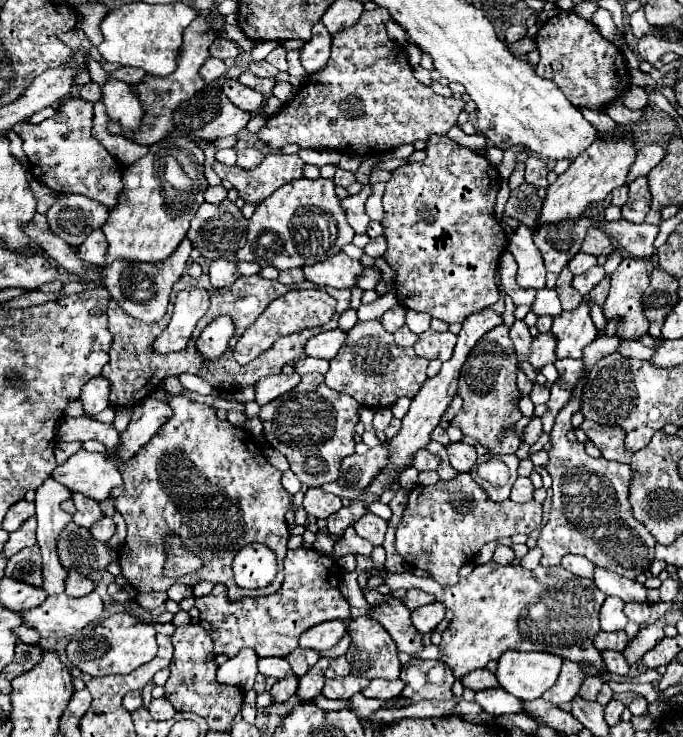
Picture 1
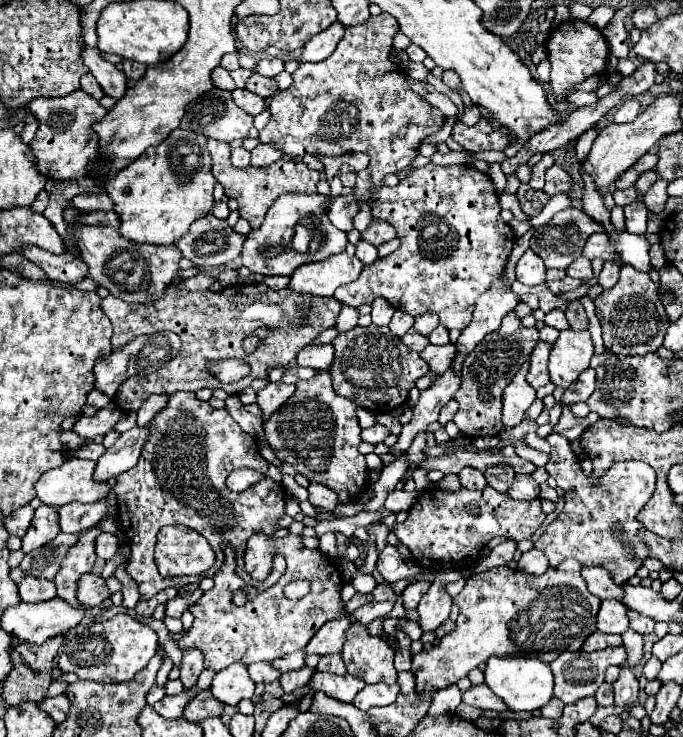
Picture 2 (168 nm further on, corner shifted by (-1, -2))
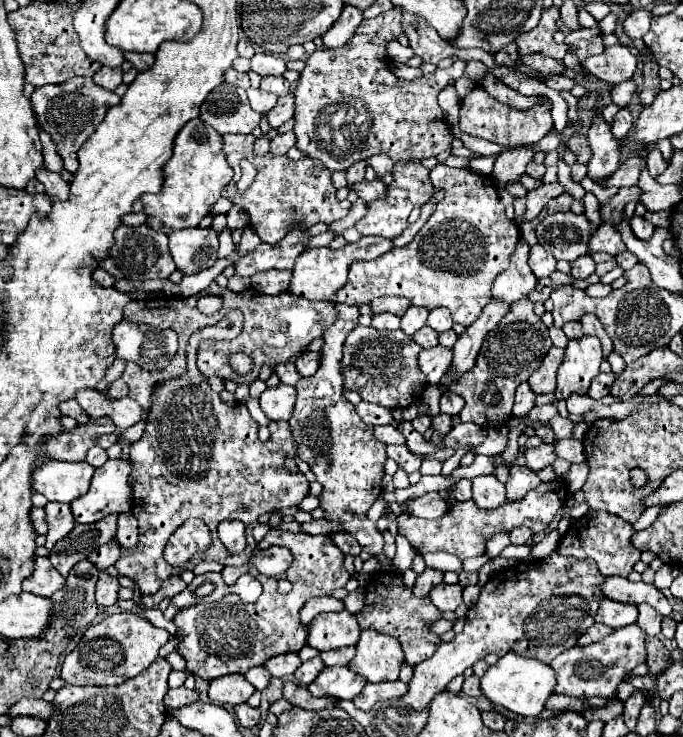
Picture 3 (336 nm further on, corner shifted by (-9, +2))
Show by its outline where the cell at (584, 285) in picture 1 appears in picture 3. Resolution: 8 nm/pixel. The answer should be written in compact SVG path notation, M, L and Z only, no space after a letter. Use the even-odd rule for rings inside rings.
M555 270L551 276L538 280L537 284L542 287L553 286L553 284L555 284L555 286L565 286L565 284L573 284L573 280L575 280L575 278L573 278L571 274L563 274L563 272L557 272L557 270Z

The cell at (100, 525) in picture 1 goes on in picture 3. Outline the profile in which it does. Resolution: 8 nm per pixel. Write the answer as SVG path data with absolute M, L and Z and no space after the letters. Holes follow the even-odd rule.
M109 540L105 546L97 548L97 556L89 556L89 560L99 568L99 570L105 570L109 568L111 564L115 564L121 556L121 546L117 540Z

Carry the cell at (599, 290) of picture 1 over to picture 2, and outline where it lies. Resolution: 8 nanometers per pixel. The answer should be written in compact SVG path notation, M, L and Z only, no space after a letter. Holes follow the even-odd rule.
M613 260L605 262L605 266L603 266L601 274L599 274L599 284L603 288L611 288L619 280L619 270L621 270L621 264L617 264Z

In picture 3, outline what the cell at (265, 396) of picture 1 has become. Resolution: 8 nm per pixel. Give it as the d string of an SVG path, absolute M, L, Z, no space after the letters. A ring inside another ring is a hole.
M279 384L275 388L267 388L261 394L259 402L261 402L261 410L269 420L289 420L295 398L297 398L295 386Z

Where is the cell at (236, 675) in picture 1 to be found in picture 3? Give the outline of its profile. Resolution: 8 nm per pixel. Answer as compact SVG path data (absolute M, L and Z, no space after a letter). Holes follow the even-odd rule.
M227 674L215 678L209 686L209 698L221 706L235 706L247 702L247 698L255 692L255 686L245 682L243 674Z

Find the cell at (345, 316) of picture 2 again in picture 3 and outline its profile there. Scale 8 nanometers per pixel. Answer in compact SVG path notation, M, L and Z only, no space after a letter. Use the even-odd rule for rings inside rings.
M337 306L337 322L323 334L323 348L321 348L321 366L313 376L301 378L301 382L295 384L297 388L297 402L293 408L293 414L289 418L293 440L297 442L297 458L307 462L311 472L317 476L317 482L323 484L323 492L319 496L321 508L325 510L325 518L343 522L345 530L361 544L361 550L367 554L379 554L383 550L383 534L379 534L377 526L367 520L369 506L379 498L381 494L381 478L383 478L383 462L385 462L385 444L379 442L373 436L373 426L361 422L361 418L355 412L355 406L347 402L343 396L343 374L341 374L341 346L345 336L359 324L359 308L357 306Z

